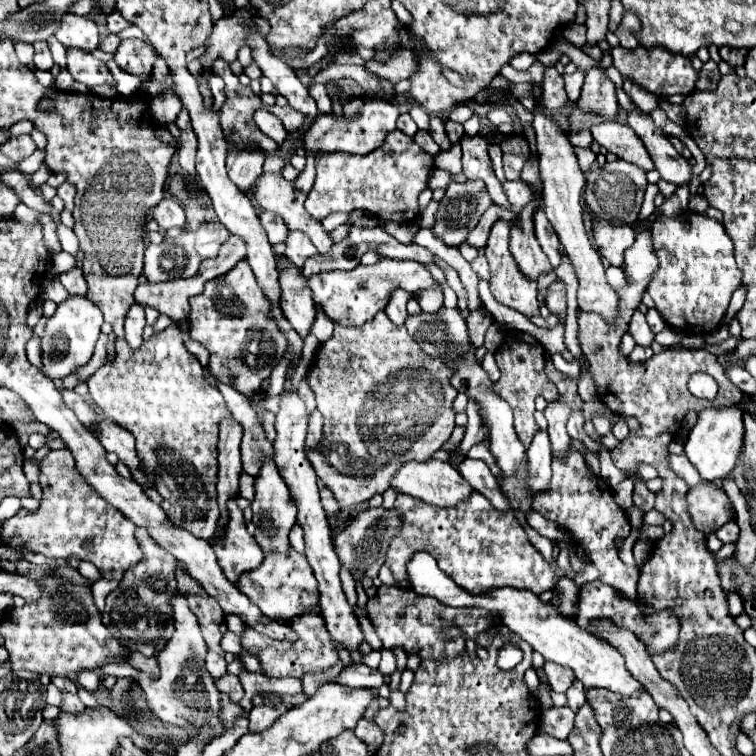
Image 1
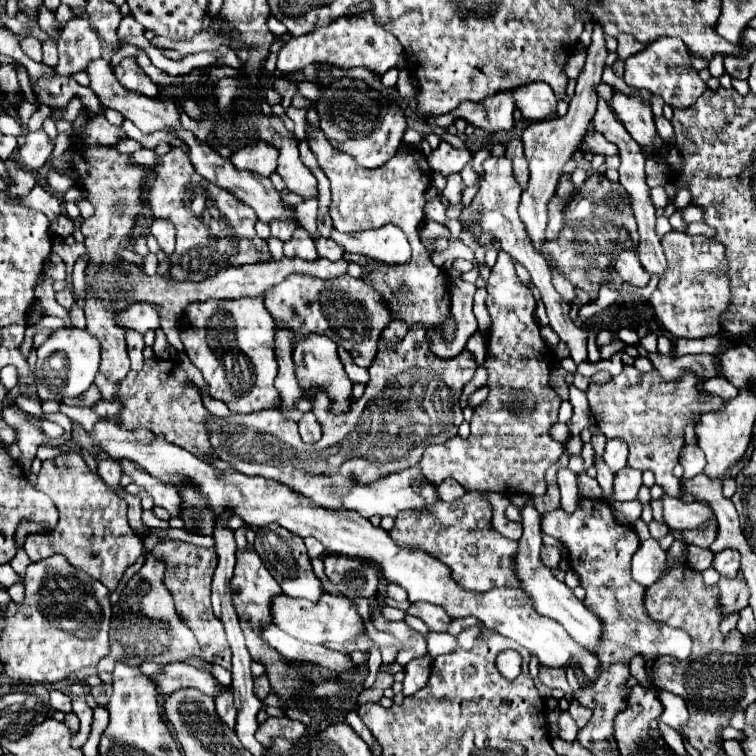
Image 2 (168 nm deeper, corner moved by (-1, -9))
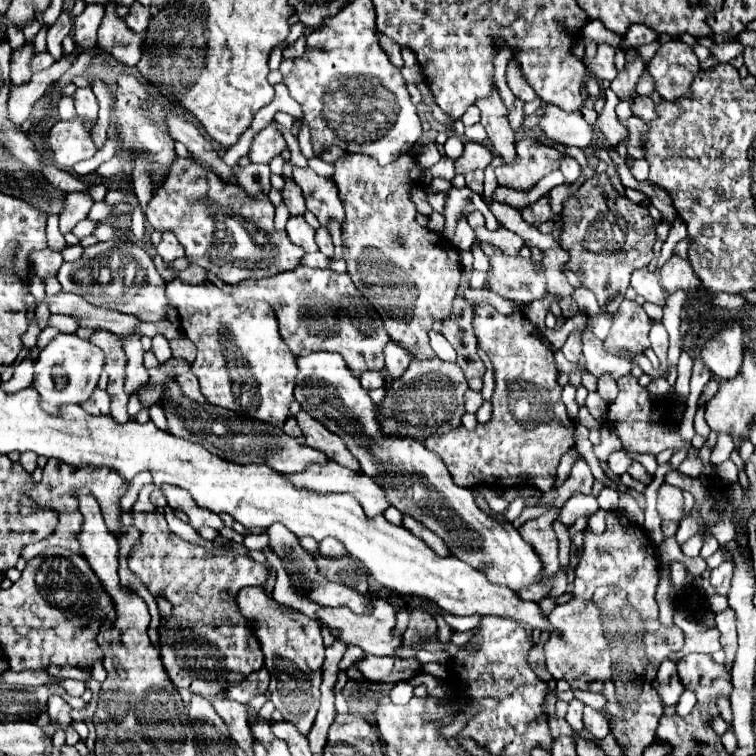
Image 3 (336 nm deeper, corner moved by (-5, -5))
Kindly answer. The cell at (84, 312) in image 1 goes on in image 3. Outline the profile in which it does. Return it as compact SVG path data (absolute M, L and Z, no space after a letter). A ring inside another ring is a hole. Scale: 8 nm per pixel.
M57 334L39 354L33 388L39 392L41 404L47 410L57 410L61 404L83 404L95 390L97 380L103 372L103 364L105 358L101 354L101 348L93 346L89 340L83 340L77 334Z

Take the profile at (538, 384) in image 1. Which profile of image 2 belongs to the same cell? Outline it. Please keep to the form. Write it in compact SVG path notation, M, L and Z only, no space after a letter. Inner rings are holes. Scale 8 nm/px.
M499 250L497 264L491 268L491 276L489 276L489 280L487 280L487 294L489 294L489 296L487 296L487 300L485 300L485 306L487 306L489 316L491 316L491 326L489 326L489 330L487 330L487 356L485 356L485 368L487 368L487 374L489 374L487 386L489 386L491 392L489 392L487 400L485 400L479 408L475 408L475 416L473 416L473 420L471 420L471 436L462 439L457 435L442 444L437 444L437 446L427 446L427 448L425 448L425 454L423 454L421 462L419 462L419 466L421 466L423 476L429 478L429 480L433 480L435 484L441 484L445 478L453 478L453 480L457 480L465 490L483 490L483 492L499 492L499 494L523 492L523 494L529 494L529 496L543 496L545 490L547 490L547 484L545 484L545 470L547 470L551 464L555 464L555 462L559 460L559 456L563 454L563 444L561 444L561 442L555 442L555 440L551 438L551 434L549 434L551 426L557 422L557 412L559 412L561 398L559 398L557 392L549 386L549 372L551 372L551 368L549 368L549 360L543 360L543 356L549 354L549 348L547 348L547 344L543 342L543 338L541 338L541 334L539 334L539 322L537 322L537 318L535 318L535 298L533 298L533 294L531 294L529 288L521 286L521 280L517 278L517 272L515 272L515 266L513 266L513 258L509 258L509 254L503 252L503 250Z

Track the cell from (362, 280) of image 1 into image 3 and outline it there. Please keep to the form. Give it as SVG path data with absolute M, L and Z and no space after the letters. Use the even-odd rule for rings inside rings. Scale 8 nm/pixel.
M299 266L291 272L281 272L261 280L243 280L233 286L235 302L265 300L271 304L279 332L295 356L309 352L337 352L345 358L347 366L355 376L361 370L381 370L383 368L383 348L389 342L383 322L377 310L361 300L361 292L351 282L349 274L337 274L333 270L319 270L309 266Z

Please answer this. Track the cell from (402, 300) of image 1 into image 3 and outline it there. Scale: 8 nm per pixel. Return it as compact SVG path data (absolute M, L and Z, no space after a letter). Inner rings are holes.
M389 342L385 346L385 368L389 370L391 378L393 376L401 376L401 370L405 370L405 366L409 366L411 358L407 354L407 350L399 344L399 342Z

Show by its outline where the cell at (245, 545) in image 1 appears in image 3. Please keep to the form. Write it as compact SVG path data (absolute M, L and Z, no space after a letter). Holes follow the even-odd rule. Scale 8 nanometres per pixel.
M265 584L241 588L237 592L237 606L239 612L247 618L265 654L265 668L271 674L271 702L283 714L283 720L293 722L303 734L307 734L319 710L319 686L323 680L321 666L325 658L325 646L319 624L303 612L273 600L267 594Z

